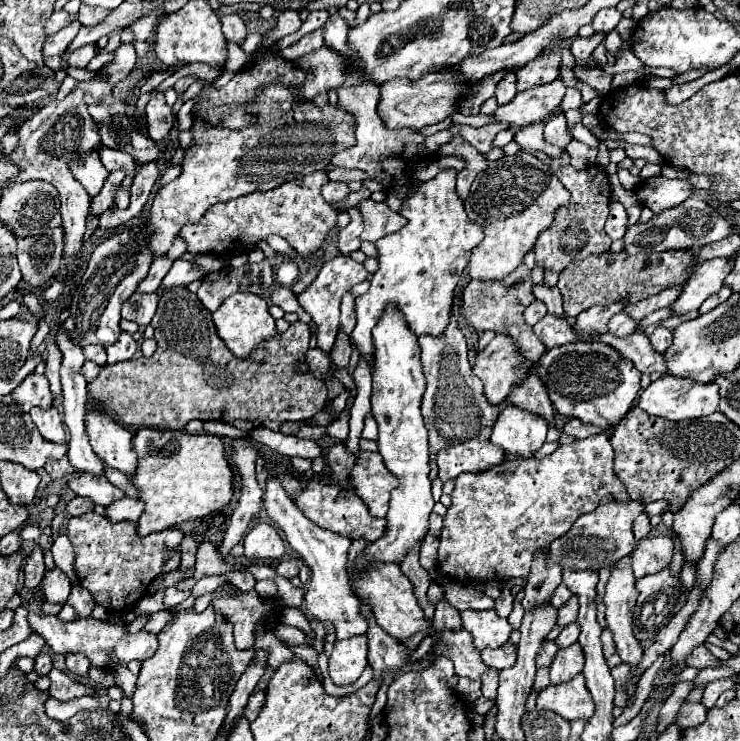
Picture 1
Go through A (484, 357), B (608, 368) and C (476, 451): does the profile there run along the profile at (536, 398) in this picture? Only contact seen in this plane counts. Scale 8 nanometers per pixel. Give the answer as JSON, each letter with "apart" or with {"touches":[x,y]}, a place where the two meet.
{"A":{"touches":[517,384]},"B":{"touches":[546,389]},"C":"apart"}

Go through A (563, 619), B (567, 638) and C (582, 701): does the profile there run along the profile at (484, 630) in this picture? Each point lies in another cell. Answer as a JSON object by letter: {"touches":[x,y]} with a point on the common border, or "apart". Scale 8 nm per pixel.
{"A":"apart","B":"apart","C":"apart"}

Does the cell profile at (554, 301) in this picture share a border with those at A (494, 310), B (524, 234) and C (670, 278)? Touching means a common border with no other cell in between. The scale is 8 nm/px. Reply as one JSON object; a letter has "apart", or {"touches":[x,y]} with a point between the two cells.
{"A":{"touches":[532,292]},"B":"apart","C":{"touches":[561,300]}}

